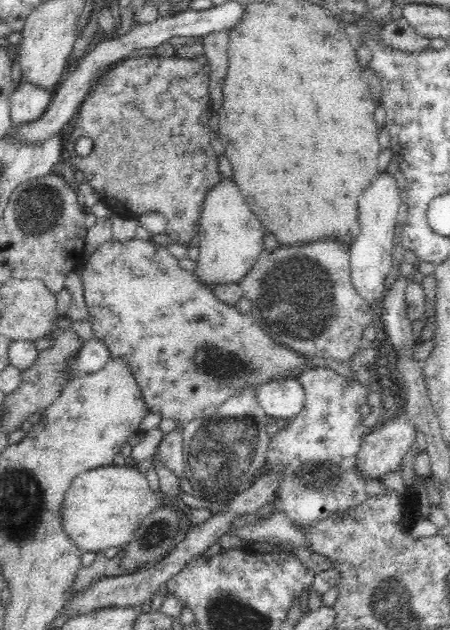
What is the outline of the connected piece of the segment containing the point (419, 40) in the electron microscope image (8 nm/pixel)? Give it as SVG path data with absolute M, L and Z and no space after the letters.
M403 16L399 19L391 19L384 25L381 40L391 48L409 53L422 52L429 48L430 44L430 39L413 30Z

